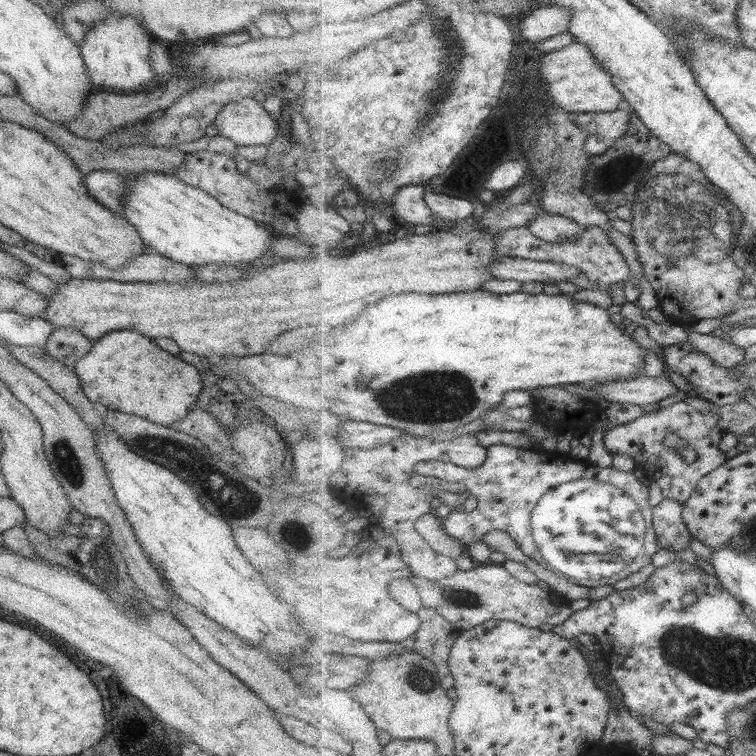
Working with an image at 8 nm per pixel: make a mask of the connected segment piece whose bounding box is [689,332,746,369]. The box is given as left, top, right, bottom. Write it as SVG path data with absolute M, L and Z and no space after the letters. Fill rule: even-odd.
M691 332L689 343L699 352L714 360L716 364L726 369L746 363L746 350L734 345L725 336L718 337L712 334Z

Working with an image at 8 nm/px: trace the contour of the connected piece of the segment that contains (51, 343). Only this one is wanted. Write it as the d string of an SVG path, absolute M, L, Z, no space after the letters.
M55 328L46 343L46 351L58 363L74 368L76 362L92 348L92 340L75 328Z

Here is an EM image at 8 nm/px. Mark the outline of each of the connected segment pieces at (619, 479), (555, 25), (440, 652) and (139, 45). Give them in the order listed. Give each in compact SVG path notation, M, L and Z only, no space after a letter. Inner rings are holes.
M497 444L489 449L489 457L484 466L480 468L464 468L448 461L430 460L417 464L417 472L420 480L443 480L450 483L462 483L466 485L467 494L471 494L478 500L477 507L471 512L455 509L454 512L444 520L447 531L457 539L460 539L466 546L475 540L483 540L493 530L503 530L510 533L524 552L537 560L544 567L554 570L546 561L532 532L532 516L538 506L538 502L544 499L552 490L561 485L580 479L598 479L601 482L609 483L619 487L641 506L646 520L648 520L648 546L630 563L624 572L620 573L618 580L626 580L628 576L640 572L644 566L654 562L654 556L660 552L659 536L655 527L655 507L650 504L652 488L646 486L634 472L625 472L615 467L601 468L589 460L581 461L574 459L571 454L535 448L522 448L514 445Z
M551 6L536 8L532 13L526 14L519 26L530 42L542 42L570 32L572 19L574 19L572 10Z
M424 607L417 612L424 620L417 632L417 651L425 658L434 661L439 668L441 684L446 690L455 688L457 680L450 661L458 640L464 631L456 627L438 609Z
M112 16L110 20L92 25L85 32L80 47L93 80L93 90L98 85L104 85L106 91L112 88L129 94L150 90L148 84L155 76L149 55L154 40L154 36L132 16Z

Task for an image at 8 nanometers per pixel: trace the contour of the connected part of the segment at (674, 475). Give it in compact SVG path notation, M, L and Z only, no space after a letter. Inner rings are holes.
M687 400L680 401L669 408L646 414L635 421L609 429L604 442L611 454L627 454L650 472L655 472L655 480L663 490L665 499L688 503L700 487L701 480L711 472L717 471L729 461L722 450L724 429L720 425L720 416L716 413L700 413L696 406ZM671 434L679 434L688 444L698 451L698 460L689 463L686 457L667 445Z

